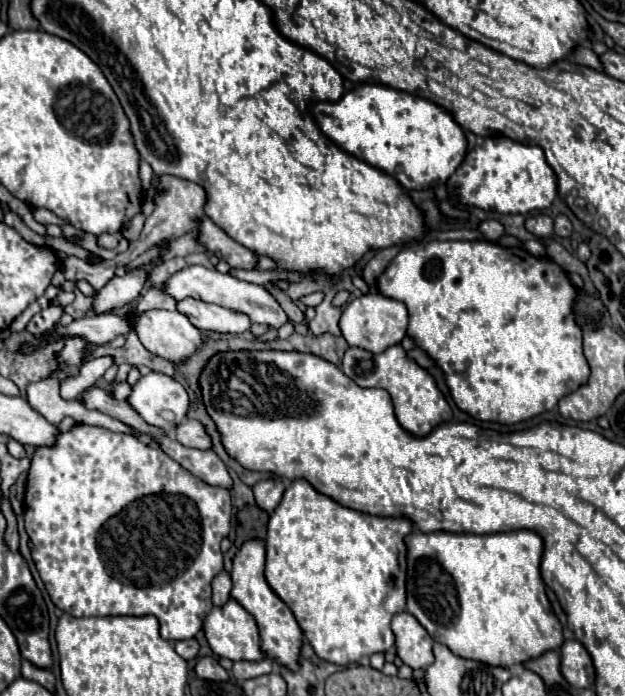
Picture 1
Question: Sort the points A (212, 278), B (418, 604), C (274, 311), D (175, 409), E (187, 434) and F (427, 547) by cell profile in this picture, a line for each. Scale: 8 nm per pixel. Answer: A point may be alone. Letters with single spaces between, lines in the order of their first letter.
A C
B F
D
E

